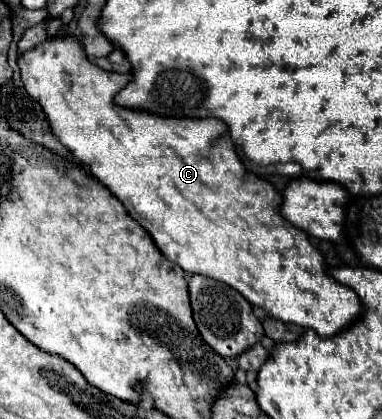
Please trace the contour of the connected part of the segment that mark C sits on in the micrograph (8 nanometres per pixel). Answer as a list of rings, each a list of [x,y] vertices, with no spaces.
[[[57,35],[39,43],[35,49],[25,51],[17,63],[25,91],[41,103],[55,137],[91,169],[93,177],[149,231],[161,253],[183,267],[183,271],[217,279],[237,289],[251,305],[265,309],[271,317],[309,327],[321,337],[341,333],[363,315],[363,305],[355,291],[329,275],[325,255],[309,241],[303,229],[291,225],[281,215],[281,193],[269,181],[245,171],[221,119],[171,119],[115,105],[115,93],[129,83],[131,75],[99,69],[69,35]]]

